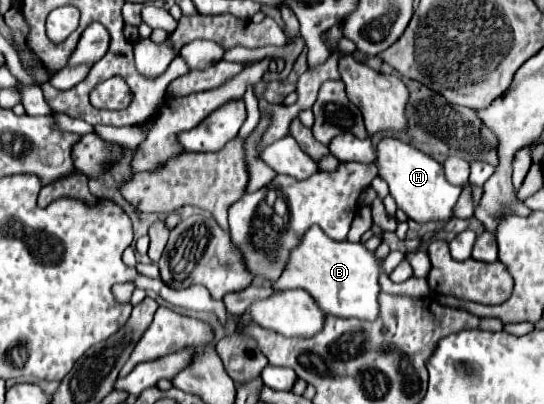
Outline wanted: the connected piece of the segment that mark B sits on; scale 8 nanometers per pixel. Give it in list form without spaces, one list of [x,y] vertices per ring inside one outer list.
[[[311,227],[301,245],[293,249],[289,265],[275,281],[275,289],[305,289],[319,301],[319,307],[327,315],[335,317],[355,317],[363,321],[375,321],[381,313],[379,309],[379,275],[383,273],[383,259],[369,251],[363,243],[333,241],[319,227]]]

